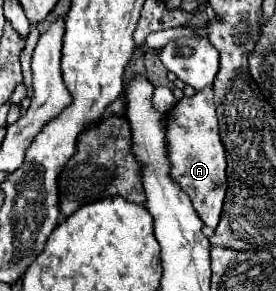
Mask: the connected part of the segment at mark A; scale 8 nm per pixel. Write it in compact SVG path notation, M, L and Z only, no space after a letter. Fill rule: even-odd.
M212 86L198 90L192 98L182 98L166 116L168 128L168 158L172 162L172 176L190 196L198 216L210 228L216 228L226 198L226 150L218 132L216 104Z

